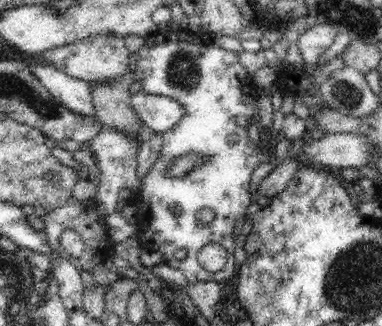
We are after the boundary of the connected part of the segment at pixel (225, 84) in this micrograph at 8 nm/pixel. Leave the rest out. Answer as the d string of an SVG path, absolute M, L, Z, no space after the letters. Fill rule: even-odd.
M192 29L167 31L164 34L157 32L147 39L140 48L139 59L136 61L136 80L141 82L142 90L147 94L169 97L182 104L183 116L179 122L163 137L163 146L159 158L155 160L151 169L142 179L142 188L136 191L136 199L132 201L139 214L136 216L137 237L143 251L161 252L166 262L186 276L188 282L225 282L238 272L239 266L235 263L235 238L237 229L235 224L241 216L245 215L247 207L252 203L249 192L249 182L262 157L258 147L250 142L247 136L247 128L239 126L235 121L236 116L245 116L252 120L258 120L257 100L258 92L251 81L251 74L239 62L239 55L230 49L225 49L213 40L210 34L195 34ZM231 134L240 136L239 142L231 145L228 138ZM185 154L202 154L203 166L191 170L183 178L168 178L167 170L175 158ZM204 211L214 212L210 221L203 221L201 214ZM207 244L221 244L228 252L227 262L223 270L209 272L198 261L199 250ZM185 248L185 259L177 261L175 250Z

